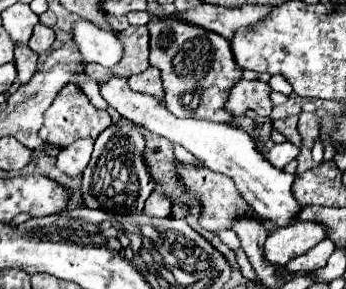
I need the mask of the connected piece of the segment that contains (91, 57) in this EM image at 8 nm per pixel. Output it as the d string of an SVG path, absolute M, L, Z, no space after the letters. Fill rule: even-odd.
M79 21L73 27L73 39L79 45L79 51L87 59L87 63L99 63L103 67L113 67L123 57L121 41L105 29L89 21Z

